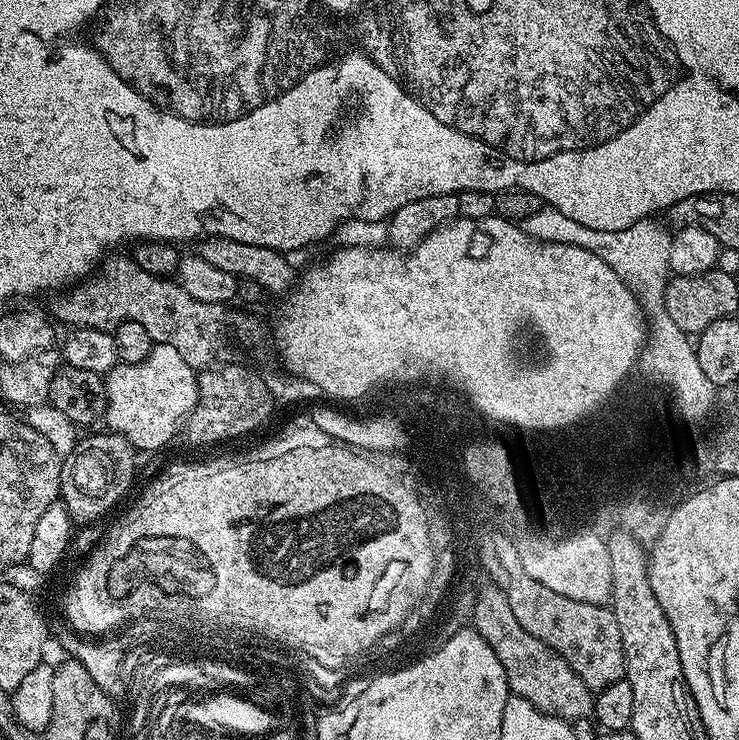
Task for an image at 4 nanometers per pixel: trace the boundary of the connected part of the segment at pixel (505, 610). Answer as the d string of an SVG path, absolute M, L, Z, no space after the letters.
M499 583L497 585L488 584L480 593L475 593L474 603L470 611L470 624L474 631L492 647L494 654L498 654L498 662L502 662L502 666L506 670L506 682L511 695L526 698L534 706L538 706L538 710L556 716L559 720L577 722L576 720L582 719L583 716L591 717L593 715L593 689L588 688L586 682L582 682L582 678L578 678L578 674L574 674L574 670L569 664L554 650L550 650L550 646L546 646L546 642L534 638L534 634L529 634L518 623L518 617L515 616L514 610L510 610L508 596Z

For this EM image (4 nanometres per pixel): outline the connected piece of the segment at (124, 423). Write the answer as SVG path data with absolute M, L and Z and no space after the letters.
M153 344L150 354L137 364L117 363L104 381L108 405L104 411L104 420L111 431L119 436L125 436L131 442L137 453L156 452L164 448L176 436L176 427L181 427L182 421L194 410L200 397L200 381L197 369L188 365L186 358L174 350L174 346Z

